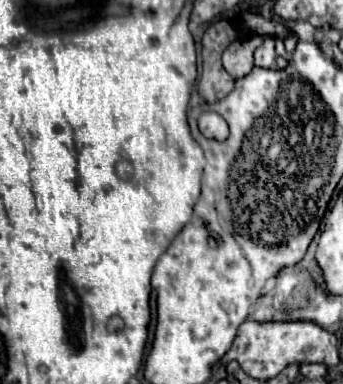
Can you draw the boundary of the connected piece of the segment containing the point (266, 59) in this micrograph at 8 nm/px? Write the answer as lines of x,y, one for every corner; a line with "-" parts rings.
269,36
263,40
263,44
255,50
255,66
261,68
271,68
275,62
277,54
275,54
275,38

